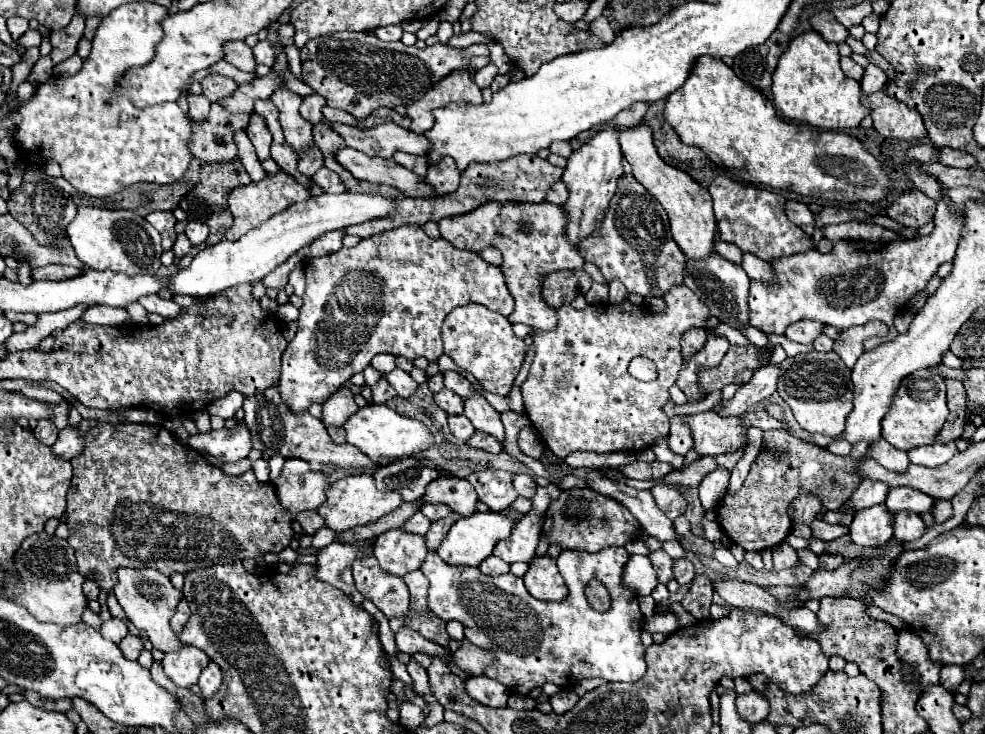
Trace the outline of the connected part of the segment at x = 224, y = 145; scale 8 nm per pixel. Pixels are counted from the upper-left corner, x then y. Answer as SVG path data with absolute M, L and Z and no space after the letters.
M212 104L212 110L204 120L190 120L192 140L188 142L188 150L192 152L192 156L204 162L238 158L232 136L238 130L246 130L248 118L248 114L230 114L228 110L220 108L220 104Z

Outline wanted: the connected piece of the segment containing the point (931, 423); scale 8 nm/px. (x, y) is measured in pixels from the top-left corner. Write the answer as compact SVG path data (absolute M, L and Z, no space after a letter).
M918 370L902 380L894 396L894 402L890 406L890 412L882 420L882 438L888 440L894 448L906 452L918 446L934 444L936 432L940 432L940 426L944 426L946 418L948 418L948 406L946 406L944 380L932 370Z

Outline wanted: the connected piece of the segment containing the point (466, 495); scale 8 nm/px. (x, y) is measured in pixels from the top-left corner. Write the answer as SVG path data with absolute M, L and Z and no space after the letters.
M444 478L432 480L422 496L424 504L446 504L460 516L470 516L476 512L478 496L468 480L462 478Z

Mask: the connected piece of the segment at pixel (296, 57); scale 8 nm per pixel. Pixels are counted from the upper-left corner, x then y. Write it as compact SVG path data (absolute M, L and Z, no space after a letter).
M296 44L286 46L286 58L288 58L288 62L290 62L292 74L294 74L296 78L300 78L300 72L302 72L302 68L300 68L300 50L296 48Z

